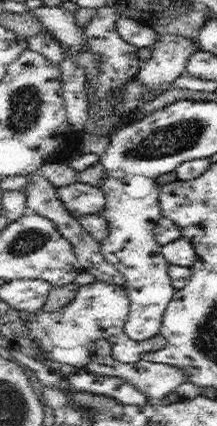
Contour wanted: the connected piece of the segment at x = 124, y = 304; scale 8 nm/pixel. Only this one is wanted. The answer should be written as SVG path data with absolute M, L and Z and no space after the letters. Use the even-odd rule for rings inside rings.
M102 280L82 286L79 295L68 306L54 312L34 312L30 320L30 337L40 343L44 355L60 363L70 363L74 367L84 368L93 361L98 351L98 341L106 339L113 346L114 357L124 363L142 361L148 351L160 351L168 345L164 332L152 339L140 342L126 332L127 323L132 313L132 300L126 286L108 283Z

